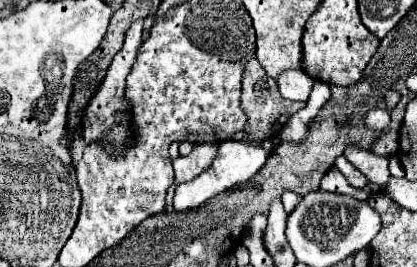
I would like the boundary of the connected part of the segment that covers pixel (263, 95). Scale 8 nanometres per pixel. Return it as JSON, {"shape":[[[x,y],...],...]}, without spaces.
{"shape":[[[251,58],[245,66],[245,72],[243,72],[243,94],[241,94],[241,108],[243,112],[247,114],[247,126],[245,126],[245,132],[257,140],[257,142],[263,142],[267,138],[273,138],[277,136],[277,132],[283,128],[283,124],[287,122],[289,116],[293,116],[297,110],[303,108],[301,102],[291,102],[291,100],[285,100],[281,94],[279,94],[279,86],[273,78],[267,78],[265,70],[259,66],[257,58]]]}

